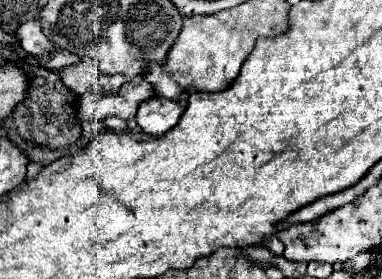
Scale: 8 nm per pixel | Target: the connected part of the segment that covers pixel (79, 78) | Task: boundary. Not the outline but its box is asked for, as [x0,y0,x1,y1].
[60,60,114,94]

